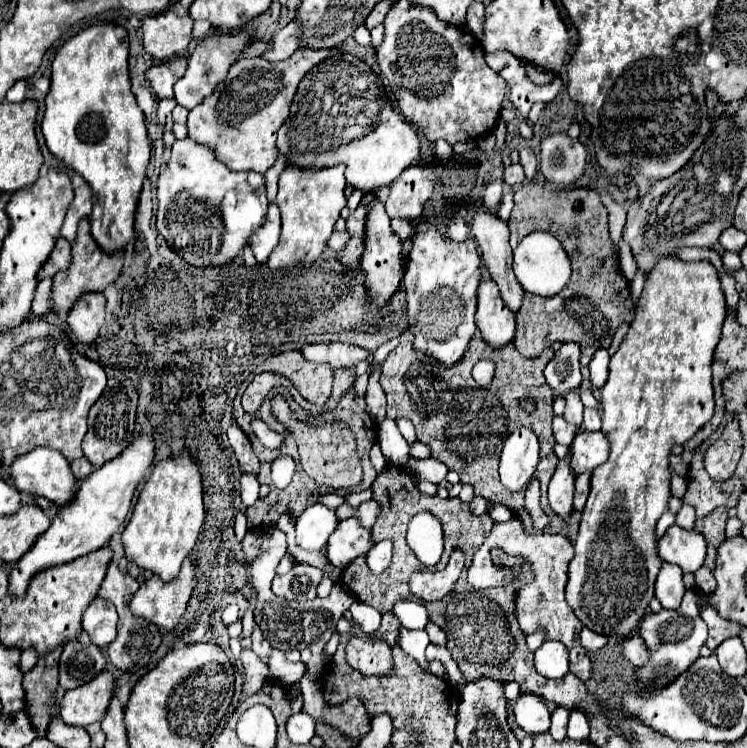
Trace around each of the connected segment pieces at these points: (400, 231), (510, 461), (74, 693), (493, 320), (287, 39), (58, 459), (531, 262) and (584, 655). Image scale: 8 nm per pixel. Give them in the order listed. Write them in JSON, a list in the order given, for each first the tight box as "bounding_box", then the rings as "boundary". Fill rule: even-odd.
[{"bounding_box":[391,219,412,251],"boundary":[[[392,219],[391,228],[403,242],[409,242],[410,251],[412,247],[411,244],[412,225],[410,225],[410,221],[408,221],[408,219]]]},{"bounding_box":[500,427,538,491],"boundary":[[[528,427],[516,429],[504,443],[500,457],[500,479],[510,491],[528,485],[538,465],[538,439]]]},{"bounding_box":[60,671,116,727],"boundary":[[[102,671],[98,677],[94,677],[94,681],[64,693],[60,701],[60,717],[68,725],[78,727],[102,721],[114,695],[114,687],[116,677],[110,671]]]},{"bounding_box":[476,281,516,349],"boundary":[[[482,281],[478,287],[476,323],[484,341],[494,349],[508,345],[514,337],[516,315],[502,301],[494,281]]]},{"bounding_box":[264,19,302,61],"boundary":[[[294,19],[284,29],[280,29],[280,33],[272,39],[272,51],[264,53],[264,57],[270,61],[288,59],[300,47],[300,35],[302,35],[300,23]]]},{"bounding_box":[10,447,78,509],"boundary":[[[38,447],[38,449],[18,457],[18,461],[14,461],[14,465],[12,465],[10,477],[14,479],[14,487],[18,491],[28,491],[32,495],[40,495],[40,497],[52,501],[56,509],[62,509],[64,505],[68,505],[78,491],[78,479],[74,477],[70,463],[66,461],[66,457],[62,453],[58,453],[56,449],[50,449],[50,447]]]},{"bounding_box":[512,231,570,297],"boundary":[[[536,231],[524,237],[512,251],[512,271],[524,291],[540,297],[554,297],[570,279],[570,259],[564,253],[562,245],[550,233]]]},{"bounding_box":[488,515,590,683],"boundary":[[[516,515],[504,523],[494,523],[488,539],[492,545],[500,547],[502,551],[512,553],[512,555],[520,553],[528,557],[532,563],[534,581],[516,593],[516,619],[520,623],[520,629],[526,635],[536,629],[544,629],[546,639],[564,643],[570,653],[570,673],[574,673],[580,681],[586,683],[590,679],[590,657],[588,657],[588,651],[580,645],[582,623],[574,617],[572,609],[564,601],[564,587],[568,581],[568,563],[574,557],[574,545],[562,535],[548,535],[548,533],[528,535],[522,527],[522,521]]]}]

